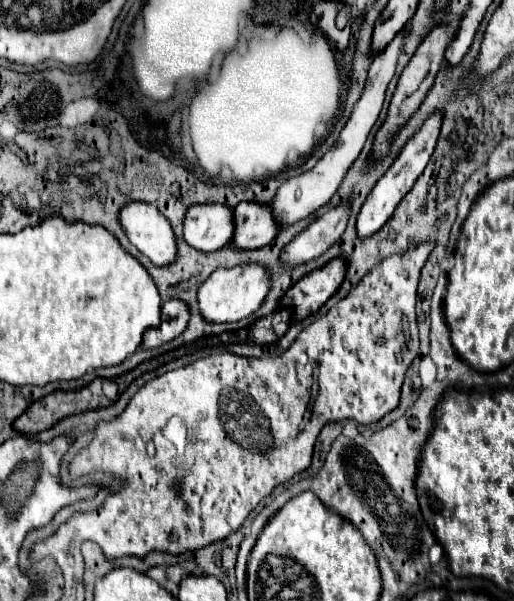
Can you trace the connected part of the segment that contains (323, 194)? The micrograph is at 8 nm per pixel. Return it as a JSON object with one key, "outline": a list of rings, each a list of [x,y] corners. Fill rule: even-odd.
{"outline":[[[401,31],[379,55],[375,55],[371,67],[369,67],[369,73],[367,73],[367,81],[365,81],[365,89],[357,101],[357,105],[353,107],[345,127],[341,129],[337,141],[331,145],[331,149],[317,161],[317,165],[297,177],[291,177],[287,179],[275,199],[273,199],[273,211],[275,211],[275,219],[281,223],[281,227],[285,225],[291,225],[299,219],[305,219],[309,217],[311,213],[315,213],[317,209],[321,209],[325,203],[329,203],[329,199],[333,197],[333,193],[339,189],[347,169],[353,165],[353,161],[359,157],[363,145],[365,145],[365,139],[371,131],[371,127],[375,125],[377,117],[379,117],[379,111],[381,111],[381,105],[383,105],[383,97],[385,97],[385,91],[387,91],[387,85],[395,73],[395,65],[397,65],[397,57],[401,53],[401,47],[403,47],[403,39],[405,39],[405,33]]]}

